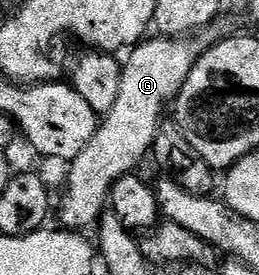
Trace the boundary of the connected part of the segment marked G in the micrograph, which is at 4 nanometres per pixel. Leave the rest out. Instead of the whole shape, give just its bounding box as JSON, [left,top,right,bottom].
[57,27,216,231]

